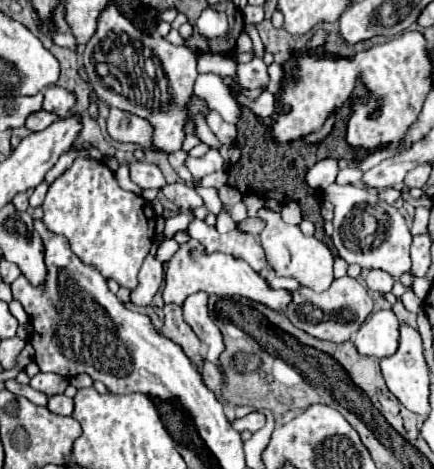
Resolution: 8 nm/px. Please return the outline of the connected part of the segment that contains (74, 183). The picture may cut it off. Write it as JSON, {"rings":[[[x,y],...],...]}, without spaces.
{"rings":[[[75,158],[73,166],[49,186],[43,212],[43,224],[53,234],[65,236],[71,252],[83,264],[93,266],[107,280],[117,280],[119,286],[129,290],[137,286],[137,272],[155,236],[155,212],[143,196],[121,190],[115,174],[103,162]]]}

